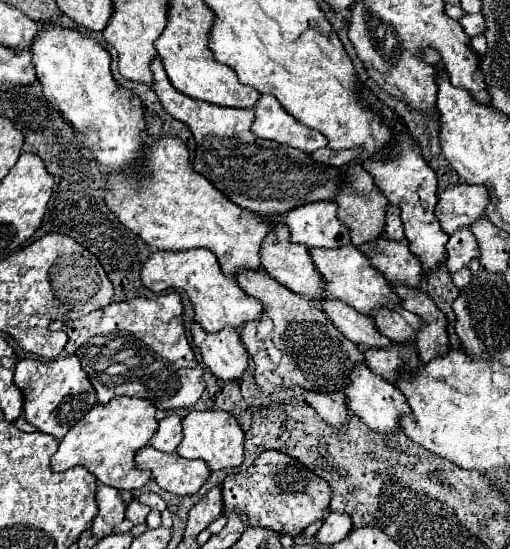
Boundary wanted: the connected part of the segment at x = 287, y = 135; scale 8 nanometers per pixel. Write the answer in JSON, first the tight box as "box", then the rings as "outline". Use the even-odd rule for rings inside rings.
{"box":[252,94,326,154],"outline":[[[262,94],[256,104],[256,120],[252,124],[252,132],[258,138],[274,140],[292,148],[302,148],[310,154],[326,146],[324,134],[316,134],[316,130],[302,126],[270,94]]]}

